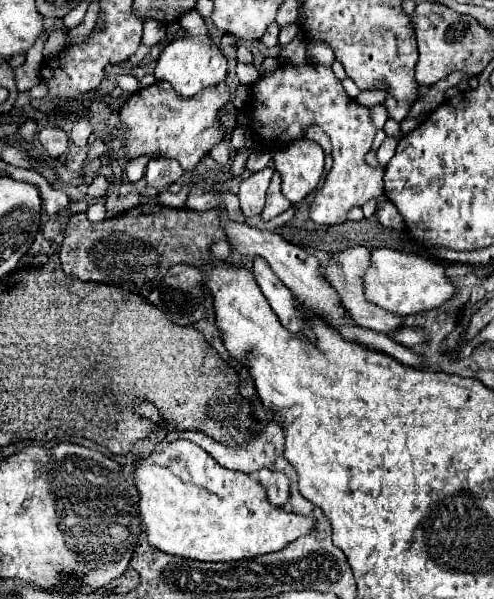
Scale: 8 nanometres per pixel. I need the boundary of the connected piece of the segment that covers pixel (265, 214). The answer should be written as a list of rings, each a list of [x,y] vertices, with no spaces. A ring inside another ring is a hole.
[[[274,175],[267,190],[266,207],[262,211],[262,219],[264,221],[274,219],[276,215],[284,213],[290,207],[292,207],[292,203],[288,203],[288,199],[284,199],[284,195],[280,191],[280,175]]]

